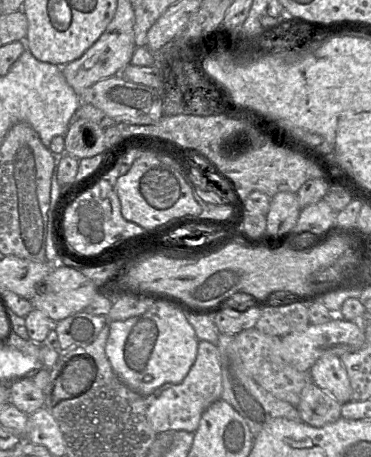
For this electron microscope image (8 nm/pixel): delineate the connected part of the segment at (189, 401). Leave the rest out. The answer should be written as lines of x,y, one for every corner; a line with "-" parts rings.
199,340
196,359
188,374
178,384
166,383
144,397
146,418
156,433
187,431
194,433
203,412
221,398
222,376
216,344

